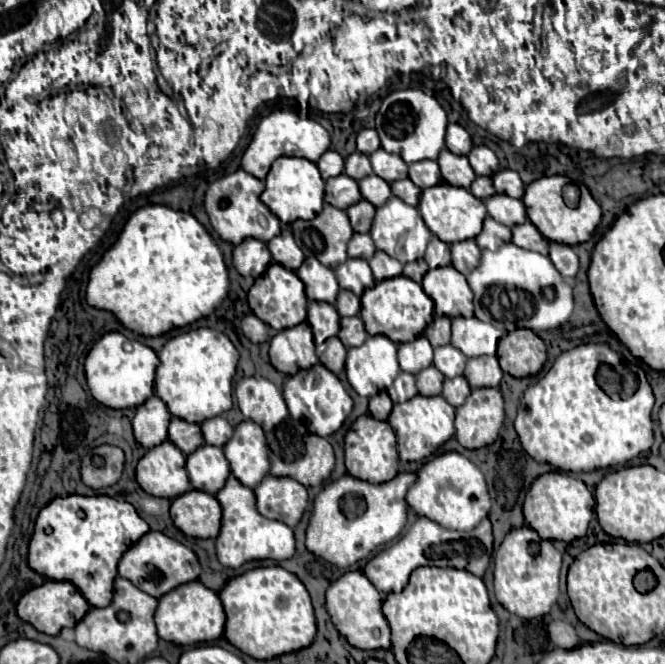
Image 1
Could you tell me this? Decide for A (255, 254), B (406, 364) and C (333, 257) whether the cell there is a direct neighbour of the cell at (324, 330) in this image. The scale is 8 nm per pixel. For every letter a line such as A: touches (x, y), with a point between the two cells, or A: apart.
A: apart
B: apart
C: apart

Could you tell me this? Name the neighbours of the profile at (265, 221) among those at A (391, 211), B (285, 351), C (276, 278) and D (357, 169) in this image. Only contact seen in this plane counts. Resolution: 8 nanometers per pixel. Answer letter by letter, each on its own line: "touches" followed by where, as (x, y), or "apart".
A: apart
B: apart
C: apart
D: apart

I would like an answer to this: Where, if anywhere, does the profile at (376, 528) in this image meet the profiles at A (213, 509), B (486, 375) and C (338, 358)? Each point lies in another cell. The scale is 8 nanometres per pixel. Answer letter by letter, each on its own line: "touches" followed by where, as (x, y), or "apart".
A: apart
B: apart
C: apart

